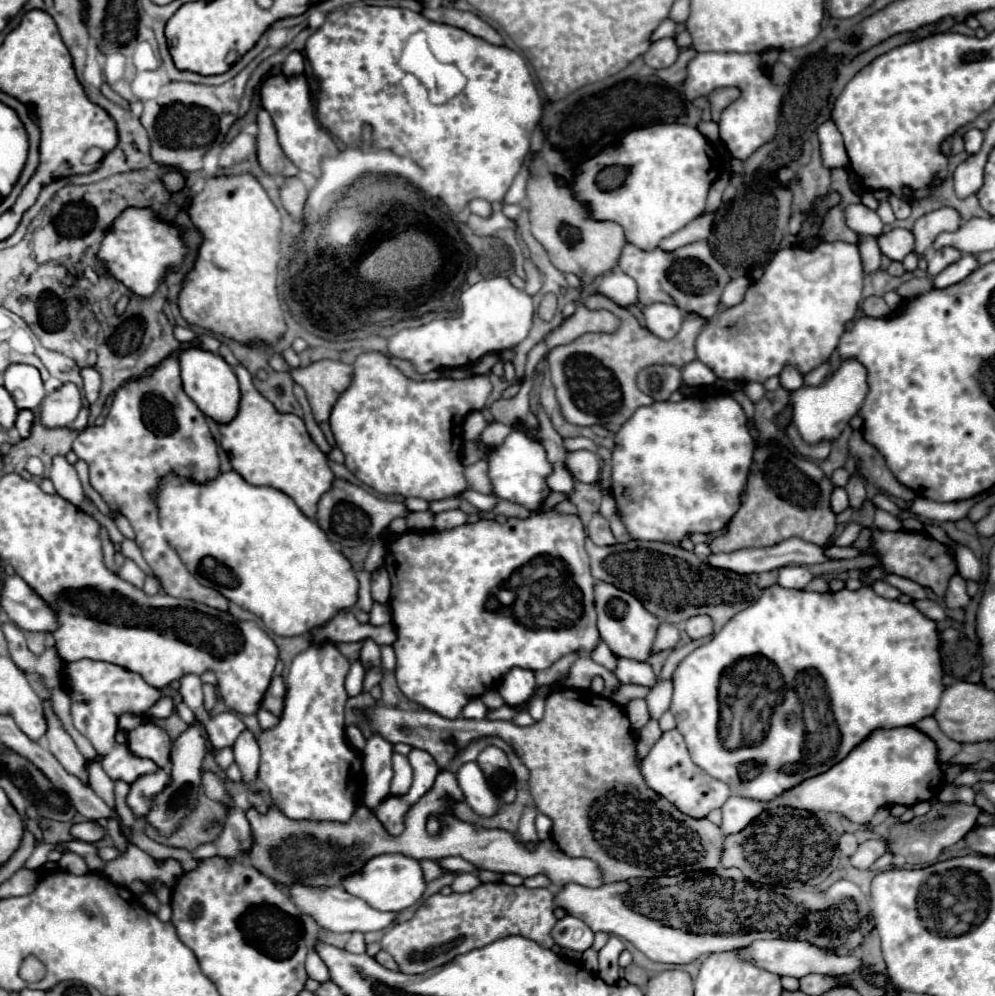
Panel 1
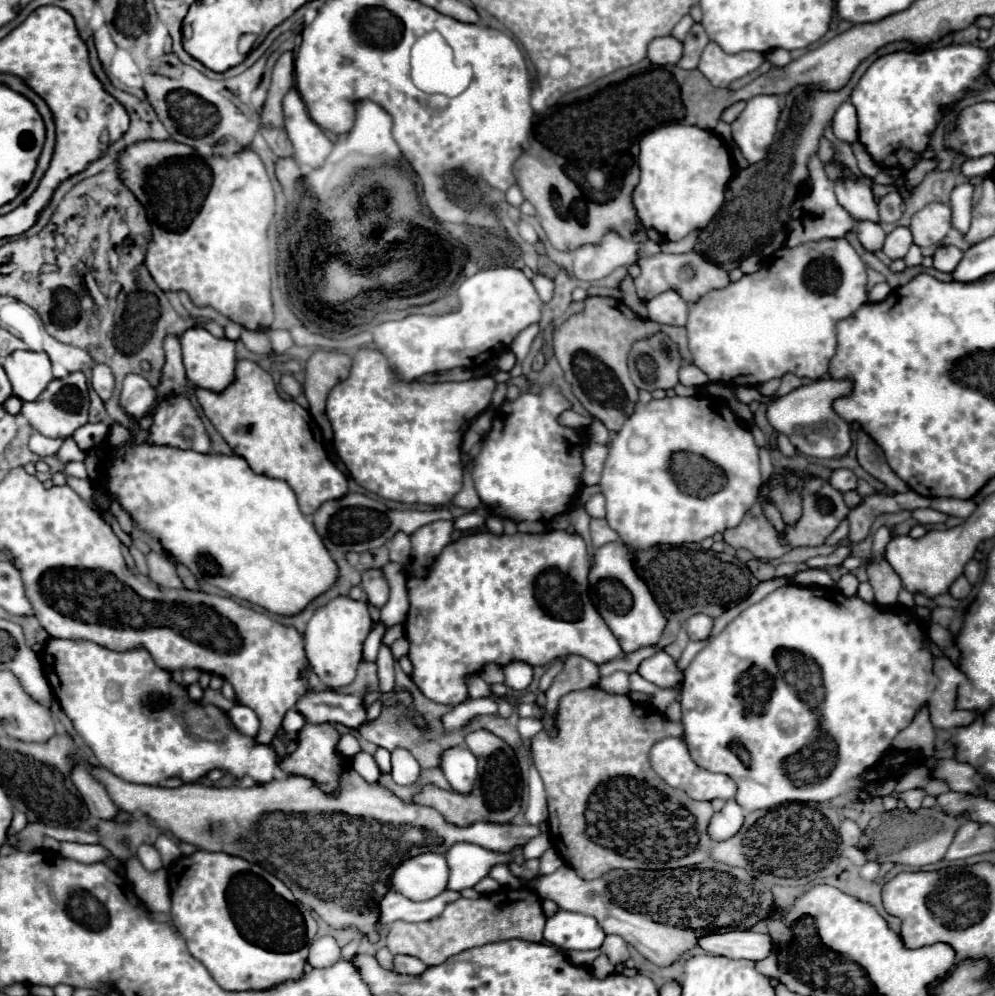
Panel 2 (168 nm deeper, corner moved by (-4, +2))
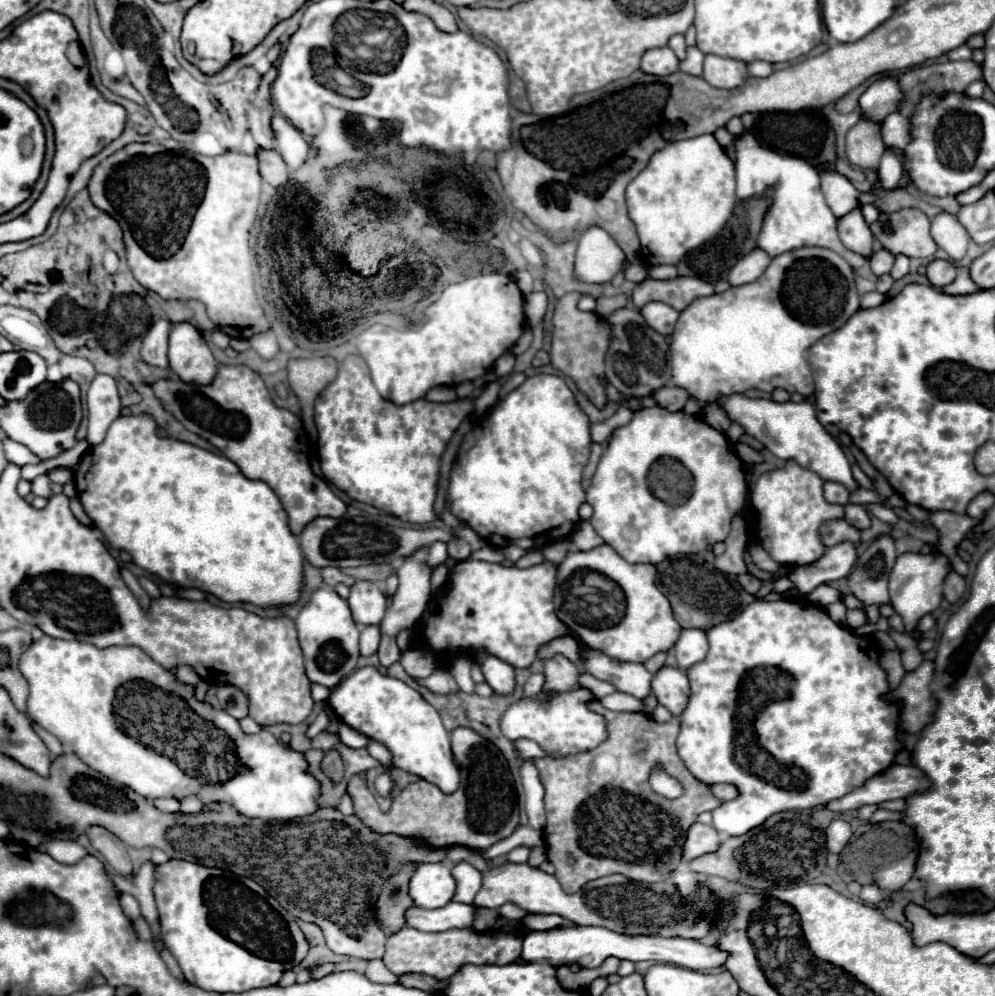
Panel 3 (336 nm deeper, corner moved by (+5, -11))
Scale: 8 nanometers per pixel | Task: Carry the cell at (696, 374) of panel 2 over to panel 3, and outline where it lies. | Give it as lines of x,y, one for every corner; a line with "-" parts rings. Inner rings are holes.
667,385
667,387
659,389
657,393
653,393
653,399
657,401
659,407
663,407
667,411
681,411
683,405
689,399
689,393
685,389
681,389
681,387

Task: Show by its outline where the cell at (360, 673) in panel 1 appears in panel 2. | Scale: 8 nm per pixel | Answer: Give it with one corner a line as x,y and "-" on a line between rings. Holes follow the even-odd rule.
378,624
378,626
368,634
368,638
366,638
366,642
364,642
364,650
362,650
362,656
364,656
366,662
374,662
374,660
376,660
376,654
378,654
378,648
380,648
380,640
382,640
384,632
386,632
386,628
384,628
382,624

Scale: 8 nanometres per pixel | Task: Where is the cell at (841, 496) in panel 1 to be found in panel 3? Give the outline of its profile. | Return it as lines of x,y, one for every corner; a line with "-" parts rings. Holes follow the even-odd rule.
845,505
845,521
849,521
857,529
871,527
869,513
861,505

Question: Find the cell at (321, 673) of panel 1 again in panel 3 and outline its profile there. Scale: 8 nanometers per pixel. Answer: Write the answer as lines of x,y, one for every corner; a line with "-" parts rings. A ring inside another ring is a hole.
319,587
313,591
309,603
295,619
299,631
299,643
305,655
305,669
311,683
333,689
349,673
355,671
359,659
359,627
351,617
349,605
333,589

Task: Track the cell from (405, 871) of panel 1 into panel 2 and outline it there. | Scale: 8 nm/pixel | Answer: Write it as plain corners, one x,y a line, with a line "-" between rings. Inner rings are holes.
420,854
404,860
388,878
390,890
400,892
410,900
430,900
446,890
448,866
440,854

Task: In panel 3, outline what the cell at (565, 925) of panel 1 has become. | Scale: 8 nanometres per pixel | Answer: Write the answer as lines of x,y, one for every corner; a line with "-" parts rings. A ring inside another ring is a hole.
573,927
573,929
549,929
549,931
529,931
523,937
523,951
521,951
521,959
525,963
539,963
545,961
553,967
561,967
561,965
573,965
577,963
579,967
599,967
607,957
617,957
617,959
627,959
627,961
657,961
657,963
671,963
671,965
679,965
679,967
687,967
693,971
703,971
703,969
711,969
711,967
719,967
725,963
725,953
721,953
717,947
707,947
699,941
693,939
683,939
683,937
659,937
659,935
621,935
615,933
611,929
605,927

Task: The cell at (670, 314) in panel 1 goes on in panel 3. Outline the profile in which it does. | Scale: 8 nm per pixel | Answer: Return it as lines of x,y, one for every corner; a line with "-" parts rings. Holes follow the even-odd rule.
651,301
641,309
641,315
645,317
645,321
649,321
651,329
657,329
657,333
661,335
671,335
673,333
673,325
679,317
679,313
659,301

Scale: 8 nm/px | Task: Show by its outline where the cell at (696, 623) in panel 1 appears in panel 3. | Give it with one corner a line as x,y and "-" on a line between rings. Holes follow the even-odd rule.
683,629
679,641
675,643
675,657
683,671
703,661
707,655
707,635
701,629

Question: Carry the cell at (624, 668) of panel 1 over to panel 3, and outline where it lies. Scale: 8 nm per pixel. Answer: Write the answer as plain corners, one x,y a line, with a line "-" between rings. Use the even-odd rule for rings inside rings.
663,667
653,677
653,693
659,703
665,705
673,715
681,715
689,701
689,679
681,669

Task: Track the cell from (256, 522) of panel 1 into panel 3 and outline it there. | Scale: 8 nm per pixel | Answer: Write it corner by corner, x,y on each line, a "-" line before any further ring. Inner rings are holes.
147,413
125,415
125,417
121,415
109,427
103,443
93,445
83,455
79,465
75,467
73,479
75,479
75,487
77,487
77,497
79,497
85,513
87,513
87,517
107,537
109,545
117,551
127,551
141,569
145,569
151,575
163,579
165,583
179,585
179,587
197,587
197,589
207,591
207,593
211,593
211,595
215,595
215,597
219,597
221,601
227,601
227,603
241,601
241,603
253,603
253,605
259,605
259,607
295,603
299,599
299,589
301,589
301,581
303,581
303,553
301,553
301,547
299,547
295,535
289,531
287,513
281,507
281,501
277,499
273,489
263,481
247,479
239,471
239,467
233,461
229,461
225,455
211,453
211,451
201,449
197,445
177,441
173,437
159,437
157,431
159,431
159,427
157,427
153,415
147,415

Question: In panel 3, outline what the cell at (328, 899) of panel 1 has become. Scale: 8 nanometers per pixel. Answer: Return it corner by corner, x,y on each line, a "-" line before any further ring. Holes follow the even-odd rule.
455,903
441,909
421,909
413,907
407,913
407,925
419,931
447,931
447,929
467,929
473,927
475,921
475,905

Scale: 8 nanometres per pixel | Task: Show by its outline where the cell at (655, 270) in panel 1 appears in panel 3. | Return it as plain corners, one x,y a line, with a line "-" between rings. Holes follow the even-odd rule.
677,277
671,281
647,279
637,285
631,299
637,309
649,301
661,301
677,311
683,311
693,299
713,295
713,285
697,277

